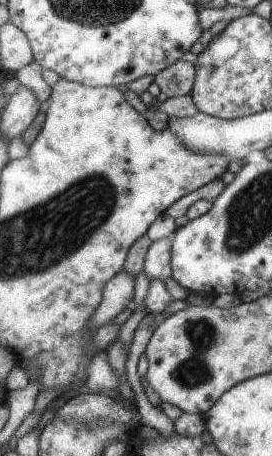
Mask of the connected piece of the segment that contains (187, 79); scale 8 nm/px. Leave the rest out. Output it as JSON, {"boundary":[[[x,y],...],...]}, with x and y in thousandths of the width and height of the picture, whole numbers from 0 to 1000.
{"boundary":[[[654,136],[621,140],[621,147],[588,156],[566,178],[585,186],[588,200],[614,213],[688,208],[706,200],[721,167],[713,140]]]}

